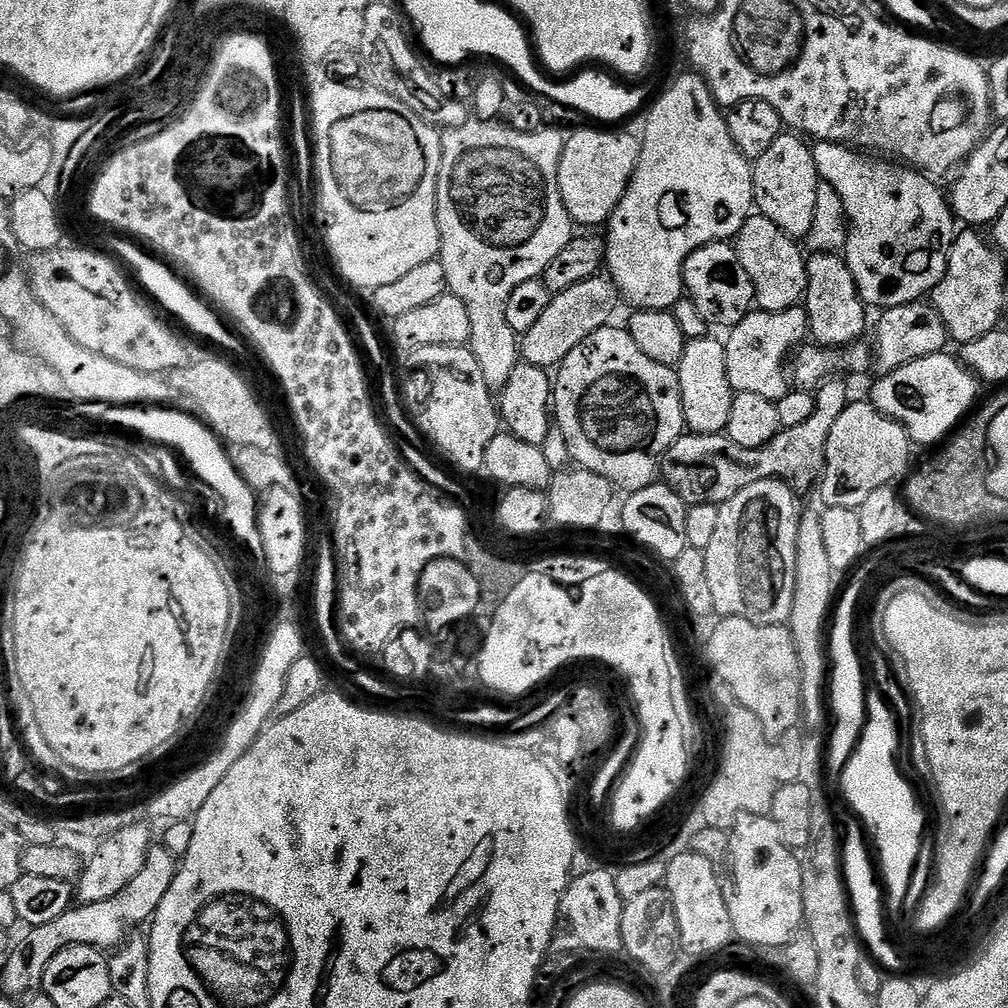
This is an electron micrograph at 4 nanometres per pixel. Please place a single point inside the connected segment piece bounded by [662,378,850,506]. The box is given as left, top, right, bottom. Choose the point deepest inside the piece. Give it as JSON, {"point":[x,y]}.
{"point":[702,469]}

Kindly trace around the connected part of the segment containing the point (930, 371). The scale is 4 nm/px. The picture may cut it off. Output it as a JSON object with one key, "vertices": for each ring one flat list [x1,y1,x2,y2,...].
{"vertices":[[942,351,918,358,898,370,881,375,880,381,872,388,870,403,882,415,897,420,908,432,913,445,933,446,943,441,977,403,981,381,964,367,963,360,948,355,947,351]]}

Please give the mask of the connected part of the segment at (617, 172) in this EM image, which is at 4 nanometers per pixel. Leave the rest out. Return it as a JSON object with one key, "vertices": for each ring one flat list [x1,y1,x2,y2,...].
{"vertices":[[584,128,573,136,569,135,564,141,558,166,562,202,577,225,607,225,618,202,626,194,640,157,640,140,637,137,628,132,608,132,612,130,596,128]]}

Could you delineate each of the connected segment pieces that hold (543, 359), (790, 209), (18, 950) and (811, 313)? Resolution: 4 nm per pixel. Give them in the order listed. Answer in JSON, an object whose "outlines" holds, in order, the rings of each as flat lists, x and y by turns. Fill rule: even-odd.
{"outlines":[[[600,274,592,276,586,282,578,282,578,286,570,286,570,290,555,293,550,306,546,306,542,318,538,318,538,322,534,322,534,326,530,326,530,330,523,333,522,339,519,341,523,363,533,364,545,370,555,369,566,358,566,354,570,354,570,350,574,350,574,346,578,346,578,342,586,342,586,338,590,338,590,334,594,334,594,330,609,327,611,320,608,319,611,318,612,311,616,308,616,300,618,304,616,285,612,283,611,279]],[[782,134,770,145,770,150,766,150,766,154,762,154,752,164,752,194,759,215,770,218,774,226,778,226,797,242,803,241,810,234,811,223,814,220,815,198,818,197,819,186,822,183,820,177,816,175,812,148,803,142,805,143,799,135]],[[153,846,146,854,146,862,142,862,142,870,138,870,134,882,126,886,114,898,106,902,93,904,77,903,66,909,51,922,42,922,37,928,29,927,20,941,11,945,10,951,3,961,4,988,3,995,9,998,24,998,44,983,46,966,54,962,54,954,66,950,70,946,90,946,101,950,115,950,129,939,135,924,147,925,156,915,162,898,166,898,166,890,170,890,170,882,174,882,178,856,168,848]],[[817,252,807,257,808,290,804,293,803,307,808,314,811,339,821,346,847,346,857,343,868,324,869,313,860,297,854,274,850,274,848,261,834,252]]]}

